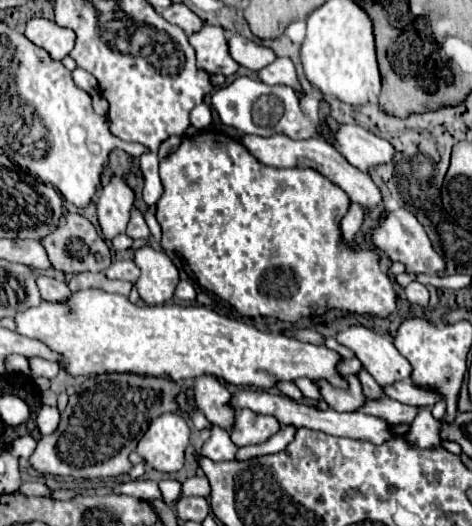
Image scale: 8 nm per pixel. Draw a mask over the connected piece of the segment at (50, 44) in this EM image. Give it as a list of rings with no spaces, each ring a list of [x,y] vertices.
[[[31,19],[27,23],[25,37],[43,47],[53,59],[63,59],[75,45],[75,33],[71,29],[59,27],[55,21],[49,19]]]

